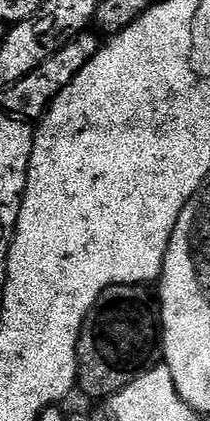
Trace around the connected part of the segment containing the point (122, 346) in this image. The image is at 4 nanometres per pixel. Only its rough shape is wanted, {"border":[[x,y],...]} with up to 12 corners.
{"border":[[116,284],[96,299],[76,379],[111,398],[157,367],[157,297]]}

